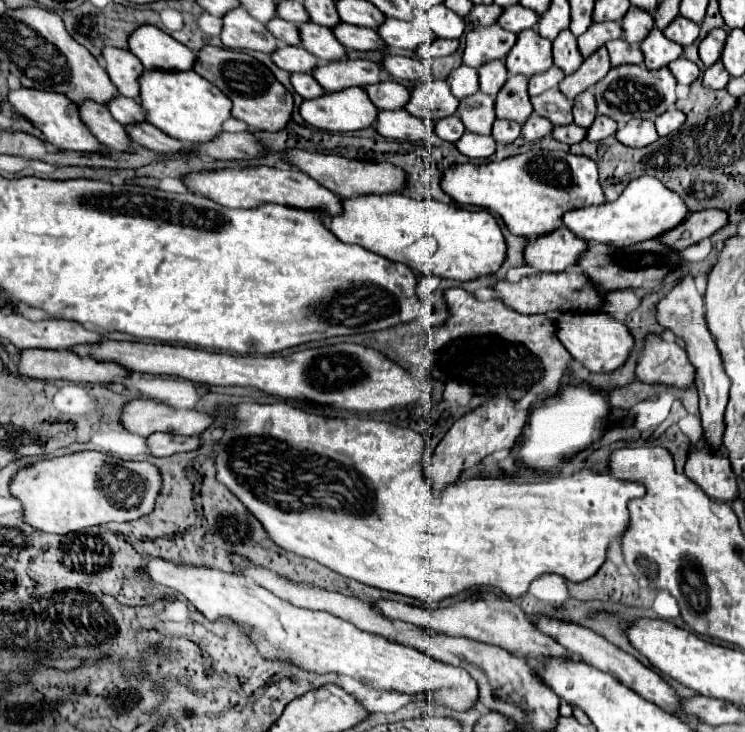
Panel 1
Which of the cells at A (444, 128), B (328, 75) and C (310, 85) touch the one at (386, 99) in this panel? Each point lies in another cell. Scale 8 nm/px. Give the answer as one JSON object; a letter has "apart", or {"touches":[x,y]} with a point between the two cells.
{"A":"apart","B":{"touches":[372,83]},"C":"apart"}

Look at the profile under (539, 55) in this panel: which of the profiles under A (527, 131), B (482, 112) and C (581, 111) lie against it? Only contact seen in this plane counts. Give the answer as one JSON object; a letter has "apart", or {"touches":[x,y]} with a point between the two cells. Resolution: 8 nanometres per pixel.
{"A":"apart","B":"apart","C":"apart"}

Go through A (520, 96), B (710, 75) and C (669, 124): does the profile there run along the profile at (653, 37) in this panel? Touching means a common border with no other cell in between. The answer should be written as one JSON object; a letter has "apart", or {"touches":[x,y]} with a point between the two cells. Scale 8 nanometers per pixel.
{"A":"apart","B":"apart","C":"apart"}

